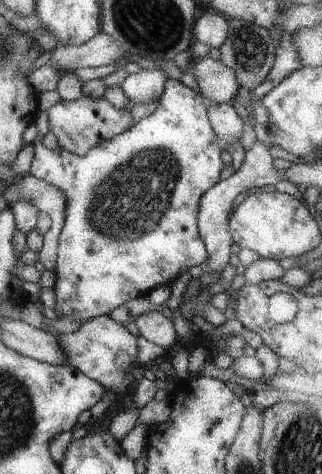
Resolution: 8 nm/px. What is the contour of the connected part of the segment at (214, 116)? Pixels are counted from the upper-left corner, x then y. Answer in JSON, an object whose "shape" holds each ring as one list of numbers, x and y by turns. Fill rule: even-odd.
{"shape":[[232,102,210,103,206,111,211,128,221,143,238,142,243,121,233,108]]}

